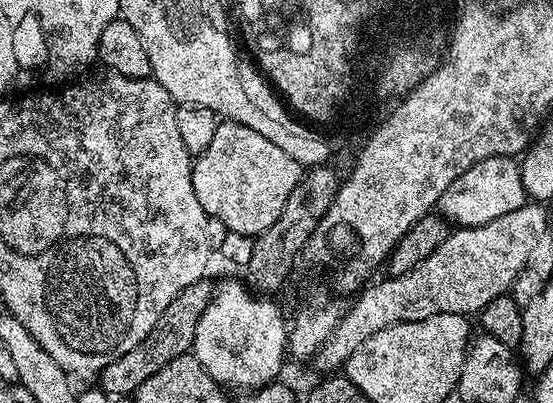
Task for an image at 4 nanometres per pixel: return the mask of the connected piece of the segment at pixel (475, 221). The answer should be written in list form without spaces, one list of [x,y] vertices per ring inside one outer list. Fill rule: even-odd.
[[[512,157],[488,158],[467,168],[467,172],[463,172],[463,176],[459,176],[459,180],[455,184],[451,184],[451,188],[447,188],[447,192],[443,192],[439,203],[439,213],[442,218],[449,219],[450,223],[456,224],[458,227],[474,227],[498,220],[509,212],[515,212],[519,207],[526,205],[526,202],[527,193],[521,179],[520,165]]]

